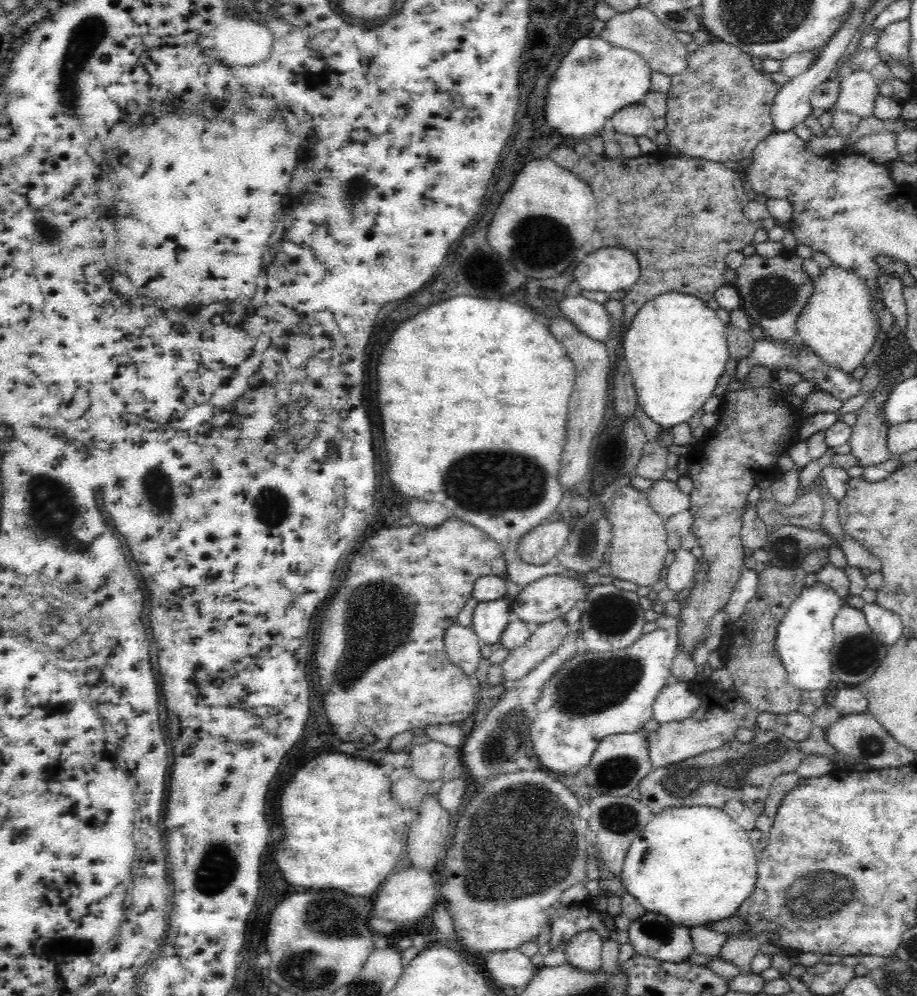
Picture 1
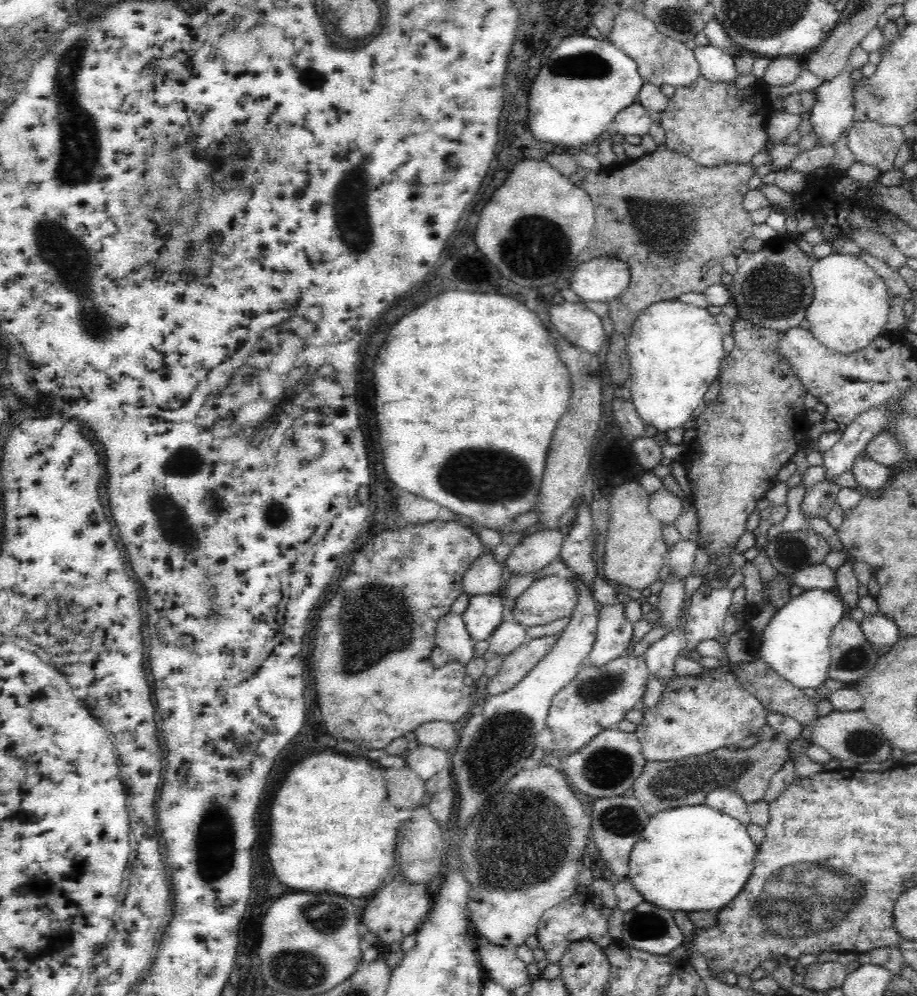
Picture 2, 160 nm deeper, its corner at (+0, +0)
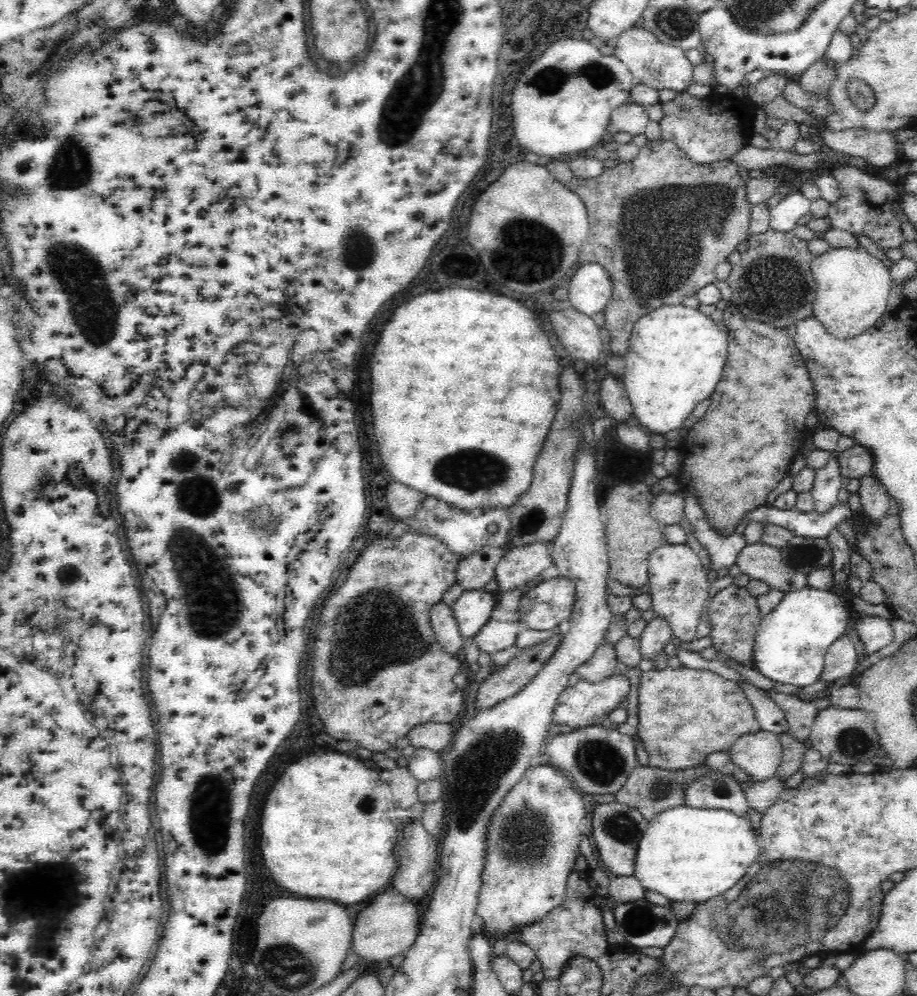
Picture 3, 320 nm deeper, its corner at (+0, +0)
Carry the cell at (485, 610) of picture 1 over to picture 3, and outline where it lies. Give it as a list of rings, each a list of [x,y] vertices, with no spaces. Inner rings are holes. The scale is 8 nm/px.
[[[481,589],[465,590],[452,602],[452,614],[458,623],[462,638],[473,637],[490,619],[490,612],[497,606],[497,597]]]

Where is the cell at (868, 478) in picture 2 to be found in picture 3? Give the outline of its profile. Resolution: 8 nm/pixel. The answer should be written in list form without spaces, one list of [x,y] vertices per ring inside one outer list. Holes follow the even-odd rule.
[[[866,475],[860,481],[858,492],[862,503],[860,512],[870,523],[877,525],[891,507],[891,498],[886,495],[884,487],[881,487],[874,476]]]

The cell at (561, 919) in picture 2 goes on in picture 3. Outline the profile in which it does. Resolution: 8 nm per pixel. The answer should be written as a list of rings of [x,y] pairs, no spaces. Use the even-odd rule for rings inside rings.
[[[588,871],[572,872],[567,879],[564,900],[540,920],[514,928],[520,942],[526,944],[540,960],[544,979],[558,979],[564,965],[576,956],[596,959],[607,952],[606,930],[602,923],[601,908],[589,904],[592,887],[588,884]]]

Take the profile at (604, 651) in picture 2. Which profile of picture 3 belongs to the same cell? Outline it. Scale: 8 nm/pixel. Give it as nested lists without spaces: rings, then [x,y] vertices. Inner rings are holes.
[[[602,643],[594,654],[574,670],[573,680],[586,680],[597,683],[614,674],[615,666],[618,664],[614,645]]]

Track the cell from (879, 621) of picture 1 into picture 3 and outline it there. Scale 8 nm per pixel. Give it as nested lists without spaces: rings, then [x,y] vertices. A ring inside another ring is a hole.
[[[866,614],[858,619],[854,625],[854,630],[864,645],[864,654],[874,654],[894,640],[894,629],[888,620]]]

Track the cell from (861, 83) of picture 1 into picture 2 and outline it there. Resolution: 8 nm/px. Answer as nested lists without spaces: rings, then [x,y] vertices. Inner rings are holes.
[[[843,70],[832,80],[823,81],[813,94],[815,102],[809,110],[809,121],[819,146],[834,146],[839,136],[855,121],[852,77]]]

